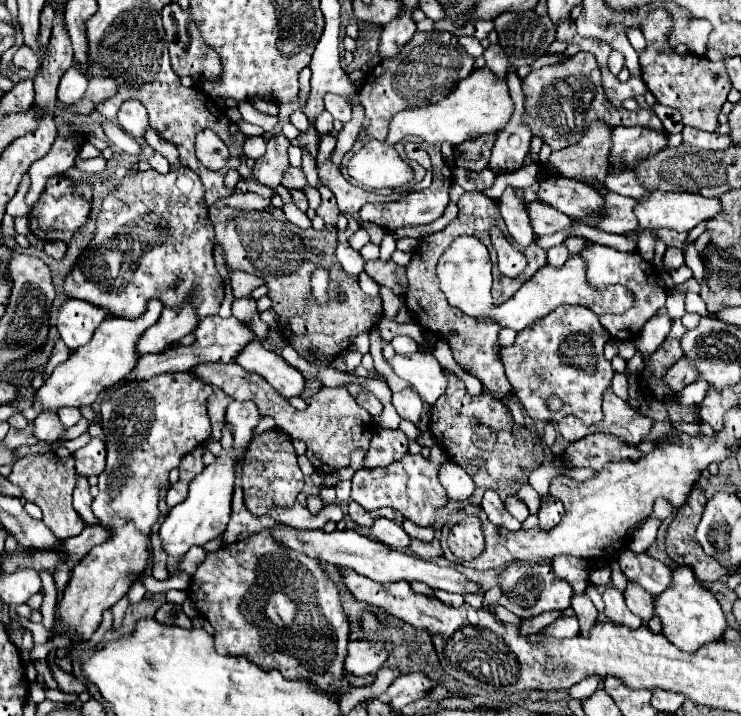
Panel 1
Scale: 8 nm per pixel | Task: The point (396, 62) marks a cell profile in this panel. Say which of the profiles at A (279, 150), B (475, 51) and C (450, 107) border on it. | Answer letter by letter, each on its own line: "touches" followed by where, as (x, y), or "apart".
A: apart
B: touches (464, 48)
C: touches (428, 104)

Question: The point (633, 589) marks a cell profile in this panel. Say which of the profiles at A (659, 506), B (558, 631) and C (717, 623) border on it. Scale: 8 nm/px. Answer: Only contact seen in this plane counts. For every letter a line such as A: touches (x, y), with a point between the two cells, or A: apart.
A: apart
B: apart
C: touches (653, 606)

